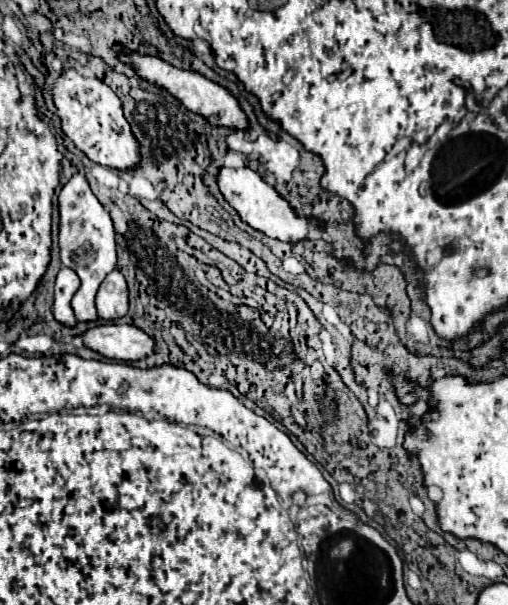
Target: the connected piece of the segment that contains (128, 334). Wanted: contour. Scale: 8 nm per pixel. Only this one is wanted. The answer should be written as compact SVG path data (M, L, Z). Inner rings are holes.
M99 324L81 334L83 346L113 360L139 360L153 352L153 340L135 326Z

